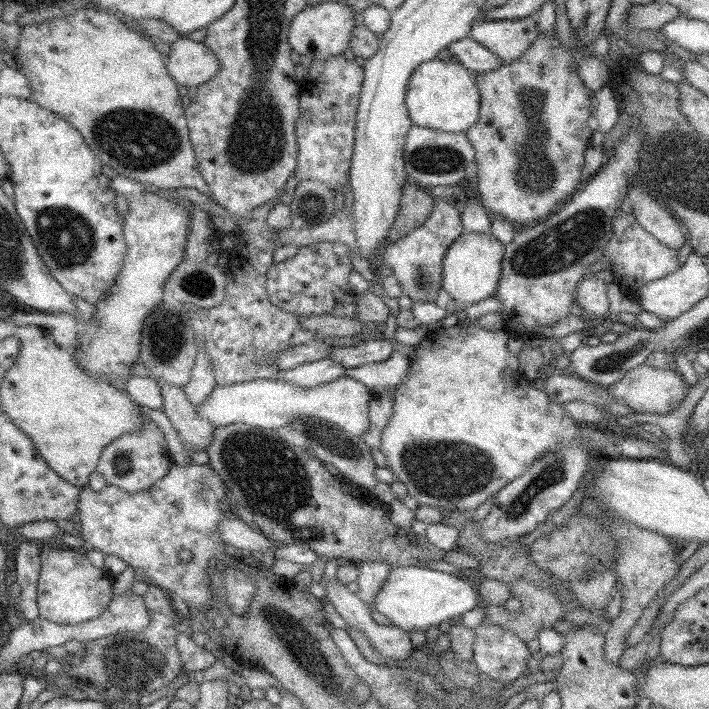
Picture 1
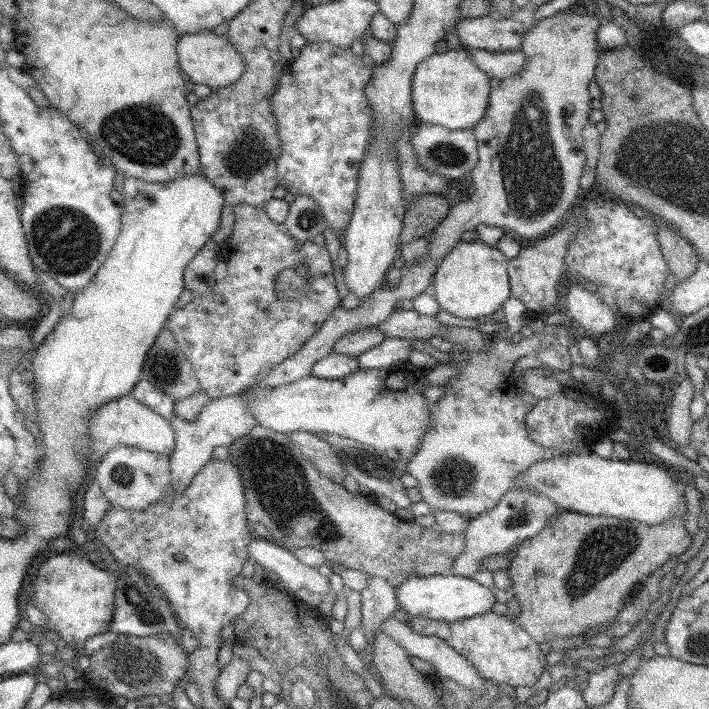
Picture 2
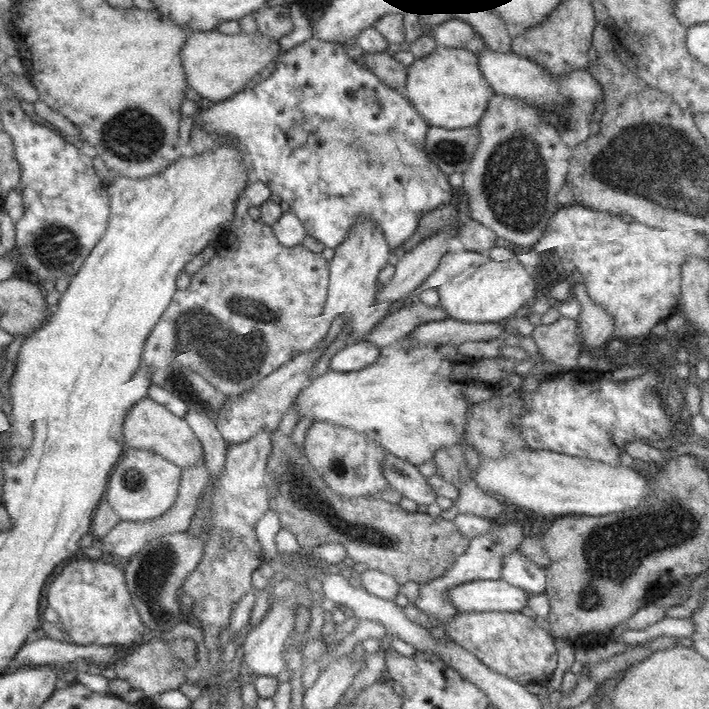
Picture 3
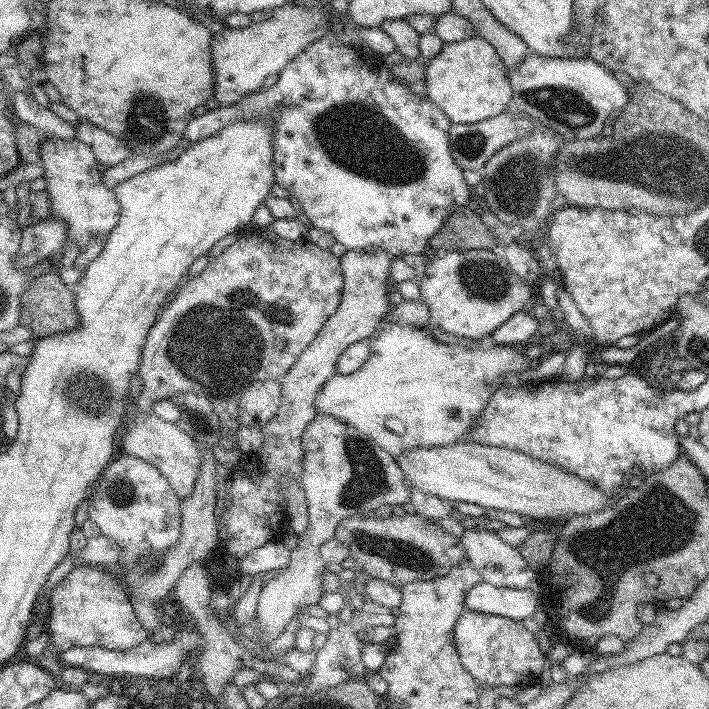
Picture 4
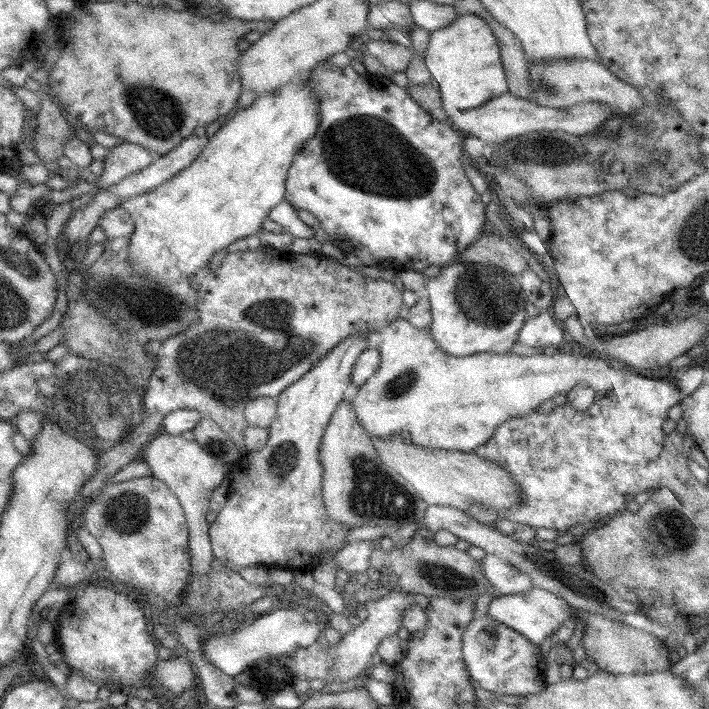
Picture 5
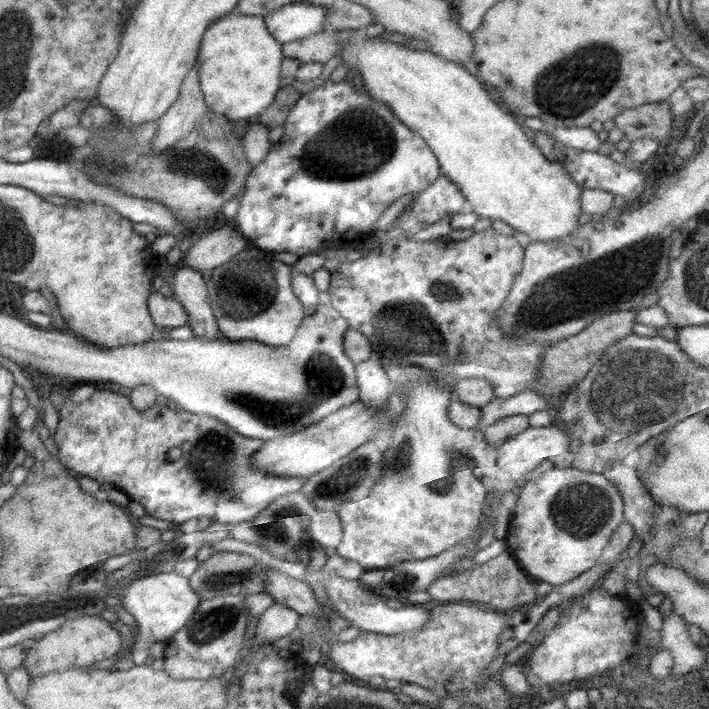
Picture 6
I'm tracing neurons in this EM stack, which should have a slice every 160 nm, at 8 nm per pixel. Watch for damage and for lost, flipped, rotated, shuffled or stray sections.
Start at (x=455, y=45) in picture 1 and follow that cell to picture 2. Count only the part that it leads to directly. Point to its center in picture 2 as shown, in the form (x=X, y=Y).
(x=494, y=64)

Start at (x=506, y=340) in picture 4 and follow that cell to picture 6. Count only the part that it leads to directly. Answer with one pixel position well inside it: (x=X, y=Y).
(x=168, y=313)

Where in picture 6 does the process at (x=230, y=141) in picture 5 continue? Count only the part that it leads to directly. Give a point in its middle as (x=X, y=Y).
(x=480, y=147)

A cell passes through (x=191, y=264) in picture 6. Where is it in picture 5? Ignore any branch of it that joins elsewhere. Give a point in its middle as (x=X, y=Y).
(x=490, y=249)

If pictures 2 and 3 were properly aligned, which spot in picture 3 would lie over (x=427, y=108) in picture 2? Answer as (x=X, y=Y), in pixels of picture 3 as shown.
(x=416, y=111)

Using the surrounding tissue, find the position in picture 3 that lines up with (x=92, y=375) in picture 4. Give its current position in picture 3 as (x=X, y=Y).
(x=81, y=378)

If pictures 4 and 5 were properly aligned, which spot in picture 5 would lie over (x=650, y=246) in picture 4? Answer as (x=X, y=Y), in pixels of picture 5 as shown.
(x=642, y=234)

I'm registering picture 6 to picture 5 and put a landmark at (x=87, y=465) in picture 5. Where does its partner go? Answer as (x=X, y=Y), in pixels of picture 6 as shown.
(x=617, y=456)

